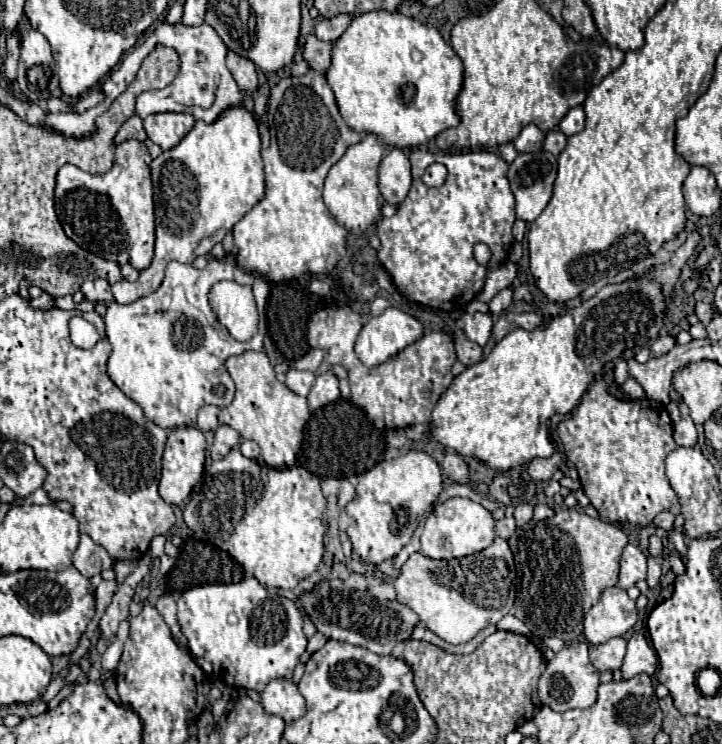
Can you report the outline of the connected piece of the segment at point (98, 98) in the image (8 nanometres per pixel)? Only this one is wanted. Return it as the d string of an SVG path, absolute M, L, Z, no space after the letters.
M100 89L90 91L85 97L80 98L73 106L73 113L83 113L90 108L95 107L100 104L104 99L104 94L102 94Z

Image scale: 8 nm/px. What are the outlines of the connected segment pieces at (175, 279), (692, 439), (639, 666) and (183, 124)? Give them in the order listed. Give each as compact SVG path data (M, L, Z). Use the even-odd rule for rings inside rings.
M210 258L204 270L178 262L170 262L166 268L166 278L155 292L126 306L110 302L104 316L106 340L112 344L112 354L108 358L110 380L144 410L148 420L164 430L184 424L194 426L196 412L204 404L214 404L218 408L230 404L234 396L234 382L224 368L224 360L246 350L262 350L262 338L266 334L264 308L266 298L270 296L270 285L264 276L258 272L242 270L226 260ZM220 280L246 282L246 286L253 290L255 302L260 308L260 332L248 342L238 342L228 336L226 328L218 324L214 312L210 310L209 291L212 284ZM165 311L169 316L166 316ZM174 344L178 344L178 348ZM220 384L226 388L222 396L214 392L214 388Z
M678 404L680 406L680 421L678 424L674 424L673 438L674 442L678 446L694 446L696 444L696 438L698 438L698 432L696 432L696 426L694 422L690 420L689 408L686 404Z
M634 632L628 640L628 648L626 648L626 656L624 656L624 664L622 664L622 678L630 680L636 674L654 674L658 668L658 656L656 650L648 644L646 636L640 632Z
M164 112L164 114L150 114L144 118L144 128L148 138L158 144L162 150L174 148L194 126L192 114L176 114L176 112Z

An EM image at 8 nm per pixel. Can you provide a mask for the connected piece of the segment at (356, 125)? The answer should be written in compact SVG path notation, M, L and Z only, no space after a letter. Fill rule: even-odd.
M364 12L354 16L346 32L334 42L332 66L326 72L326 80L346 124L356 132L374 132L386 146L416 148L436 138L442 130L460 124L456 98L464 84L462 60L436 28L398 12Z

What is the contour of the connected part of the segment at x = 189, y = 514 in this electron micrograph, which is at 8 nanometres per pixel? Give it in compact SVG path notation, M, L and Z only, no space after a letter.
M232 448L224 460L210 464L204 478L204 488L206 490L196 490L186 504L184 522L192 530L194 538L228 552L260 584L266 584L268 588L294 590L298 582L310 576L322 562L326 532L322 514L326 510L326 498L322 496L320 480L306 468L272 468L258 464L256 460L248 460L240 454L238 448Z

